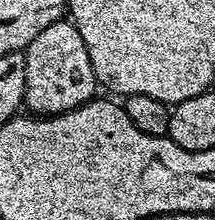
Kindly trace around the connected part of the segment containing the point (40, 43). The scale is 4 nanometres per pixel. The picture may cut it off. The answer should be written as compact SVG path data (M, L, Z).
M64 19L41 31L25 50L26 108L35 115L68 113L96 96L97 82L85 41L74 22Z

